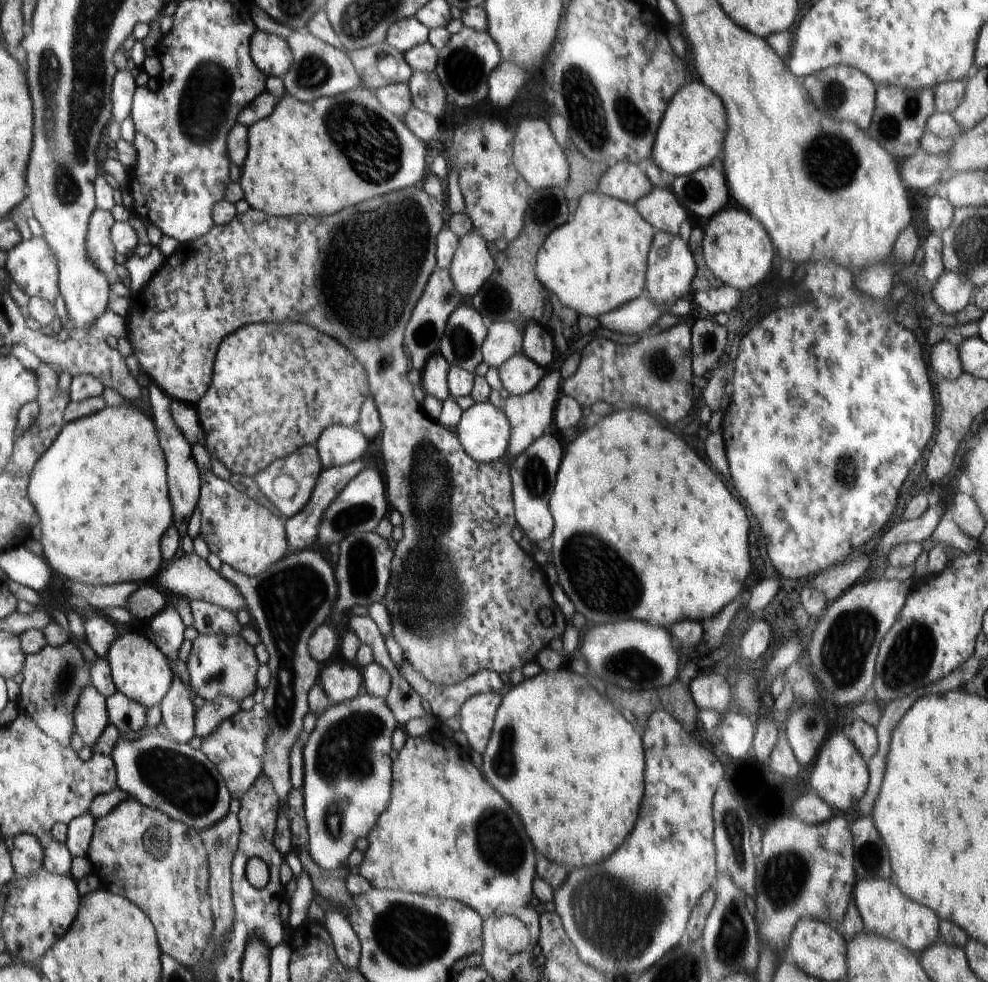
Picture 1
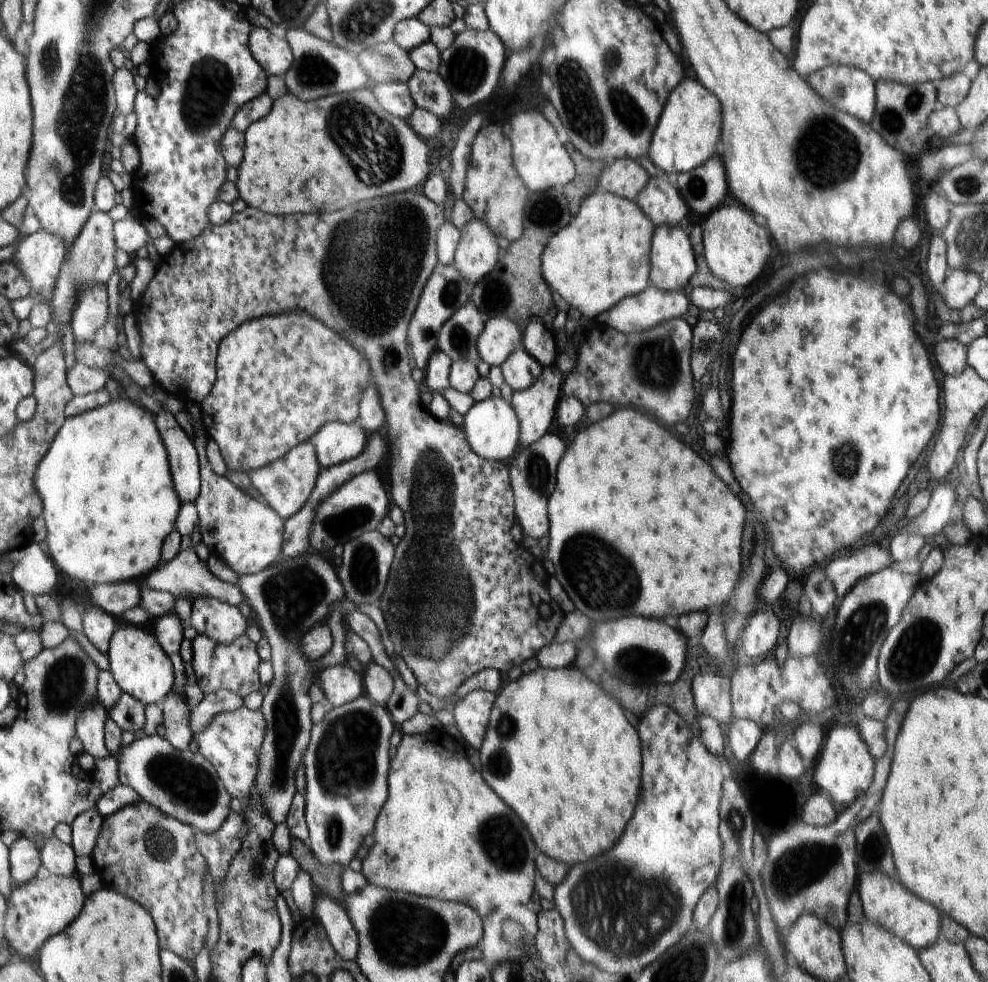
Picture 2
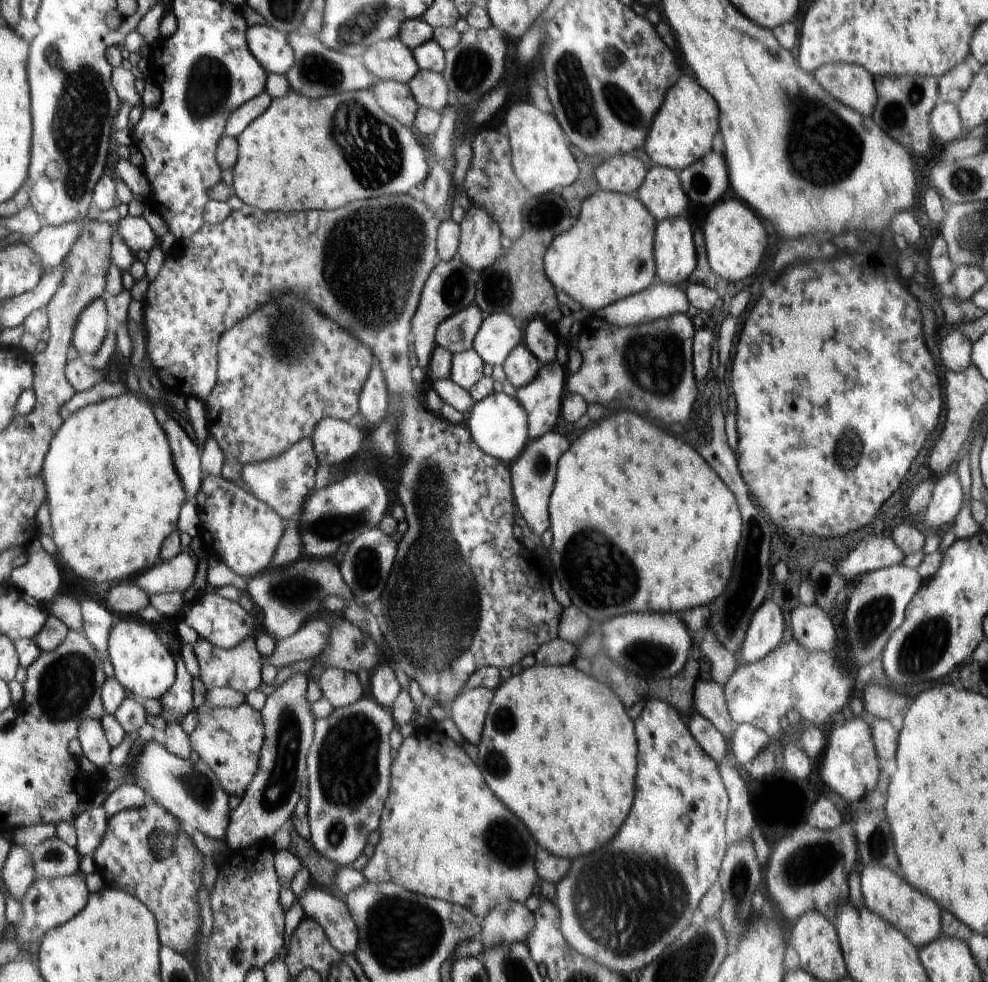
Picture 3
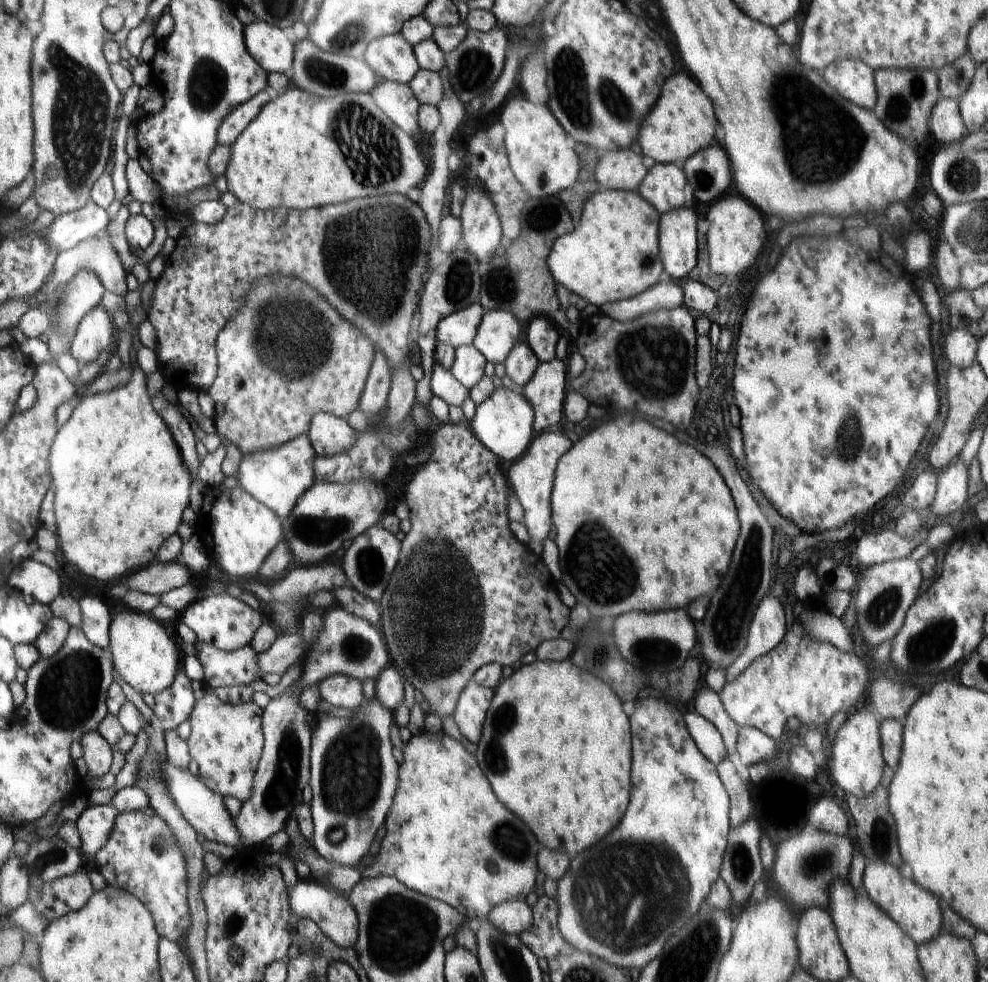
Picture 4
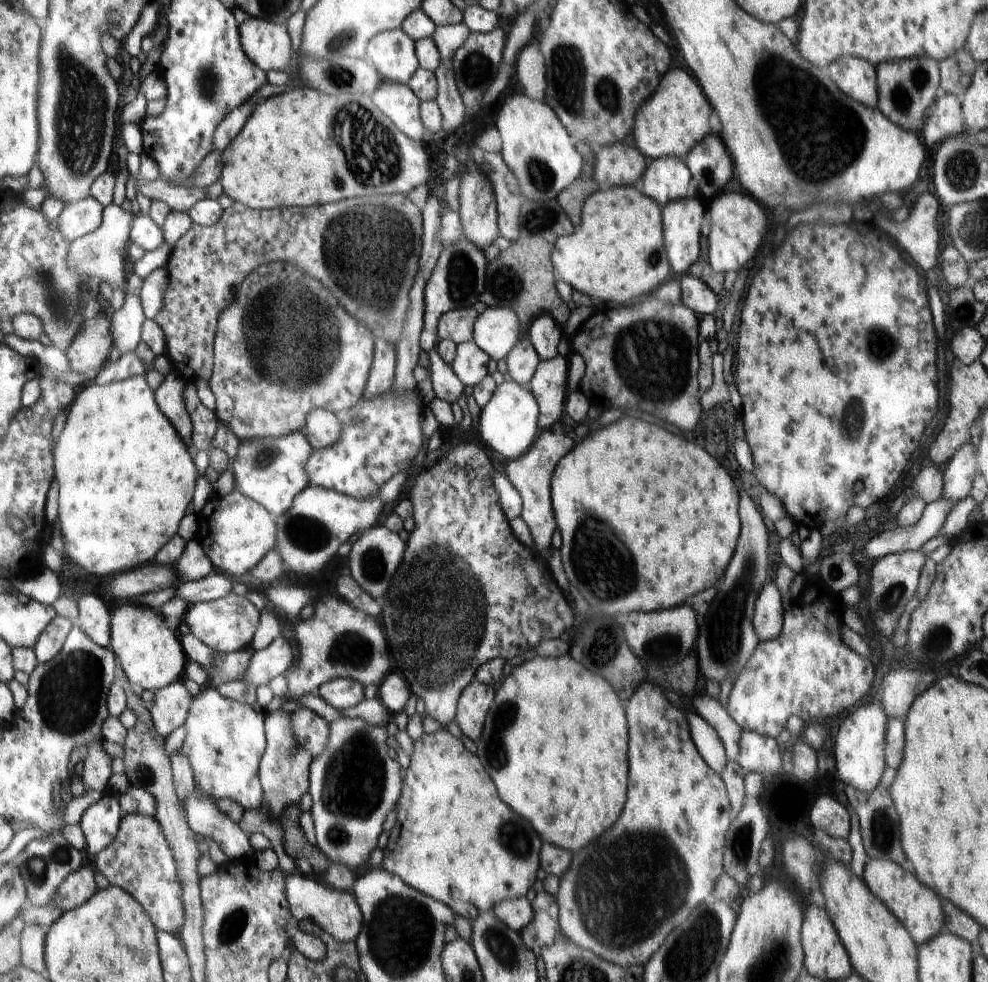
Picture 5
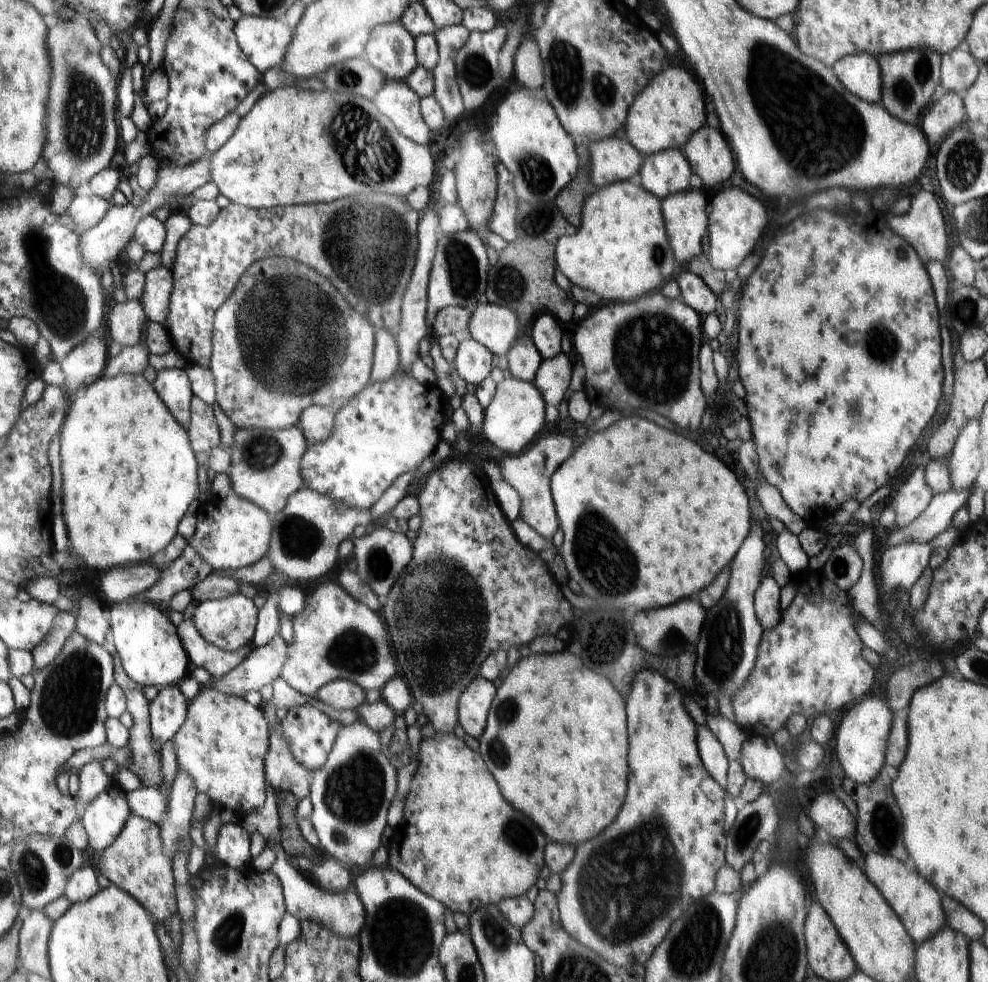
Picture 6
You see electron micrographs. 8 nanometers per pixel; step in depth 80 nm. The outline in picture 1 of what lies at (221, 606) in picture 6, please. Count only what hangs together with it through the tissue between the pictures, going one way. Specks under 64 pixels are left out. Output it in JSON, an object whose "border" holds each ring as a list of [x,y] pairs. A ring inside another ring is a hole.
{"border":[[[193,599],[189,603],[194,618],[193,626],[199,634],[226,636],[240,634],[240,624],[229,609],[198,599]]]}

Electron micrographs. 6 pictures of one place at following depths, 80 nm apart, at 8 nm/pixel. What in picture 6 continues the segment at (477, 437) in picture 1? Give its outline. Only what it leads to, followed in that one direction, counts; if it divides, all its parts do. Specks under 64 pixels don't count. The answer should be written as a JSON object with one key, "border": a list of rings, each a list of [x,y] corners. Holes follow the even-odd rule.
{"border":[[[516,377],[504,379],[497,384],[491,404],[484,409],[482,432],[506,454],[517,455],[528,448],[542,431],[546,420],[545,408],[544,396],[534,382],[521,381]]]}

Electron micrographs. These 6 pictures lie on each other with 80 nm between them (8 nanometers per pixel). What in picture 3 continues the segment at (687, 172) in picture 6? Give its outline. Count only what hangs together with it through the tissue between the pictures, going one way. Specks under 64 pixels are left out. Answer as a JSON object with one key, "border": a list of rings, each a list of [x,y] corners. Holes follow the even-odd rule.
{"border":[[[660,165],[650,168],[636,197],[653,213],[658,223],[680,217],[682,210],[688,206],[679,173]]]}

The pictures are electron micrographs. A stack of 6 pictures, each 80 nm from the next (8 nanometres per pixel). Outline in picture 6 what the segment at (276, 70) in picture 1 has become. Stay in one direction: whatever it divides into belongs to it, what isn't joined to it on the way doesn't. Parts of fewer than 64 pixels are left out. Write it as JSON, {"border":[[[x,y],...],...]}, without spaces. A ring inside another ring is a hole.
{"border":[[[244,15],[238,20],[236,31],[237,40],[245,51],[245,55],[262,72],[270,71],[283,62],[284,52],[288,50],[289,44],[293,40],[292,30],[286,24],[282,24],[280,19]]]}

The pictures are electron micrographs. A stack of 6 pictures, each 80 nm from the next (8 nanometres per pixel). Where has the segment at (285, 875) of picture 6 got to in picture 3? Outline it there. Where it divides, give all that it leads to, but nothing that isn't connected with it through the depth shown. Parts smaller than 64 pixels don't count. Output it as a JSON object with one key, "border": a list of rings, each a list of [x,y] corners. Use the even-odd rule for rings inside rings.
{"border":[[[308,886],[298,899],[305,916],[321,924],[330,944],[342,954],[354,954],[358,948],[359,932],[346,903],[328,892]]]}

